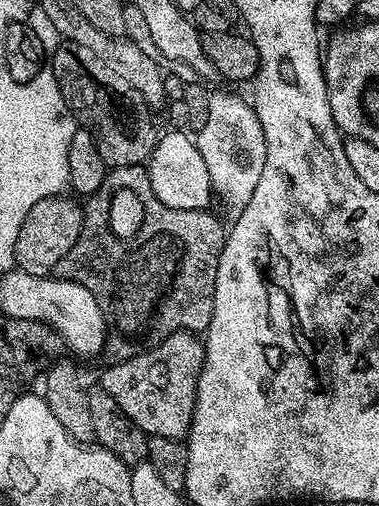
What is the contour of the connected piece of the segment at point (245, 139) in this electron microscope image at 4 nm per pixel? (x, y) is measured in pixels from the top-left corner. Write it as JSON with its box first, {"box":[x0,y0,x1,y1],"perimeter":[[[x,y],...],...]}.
{"box":[197,91,265,222],"perimeter":[[[212,91],[208,98],[208,117],[205,126],[197,131],[197,143],[209,170],[211,191],[223,203],[226,219],[234,222],[245,206],[249,206],[261,170],[265,170],[265,134],[254,107],[231,92]]]}

